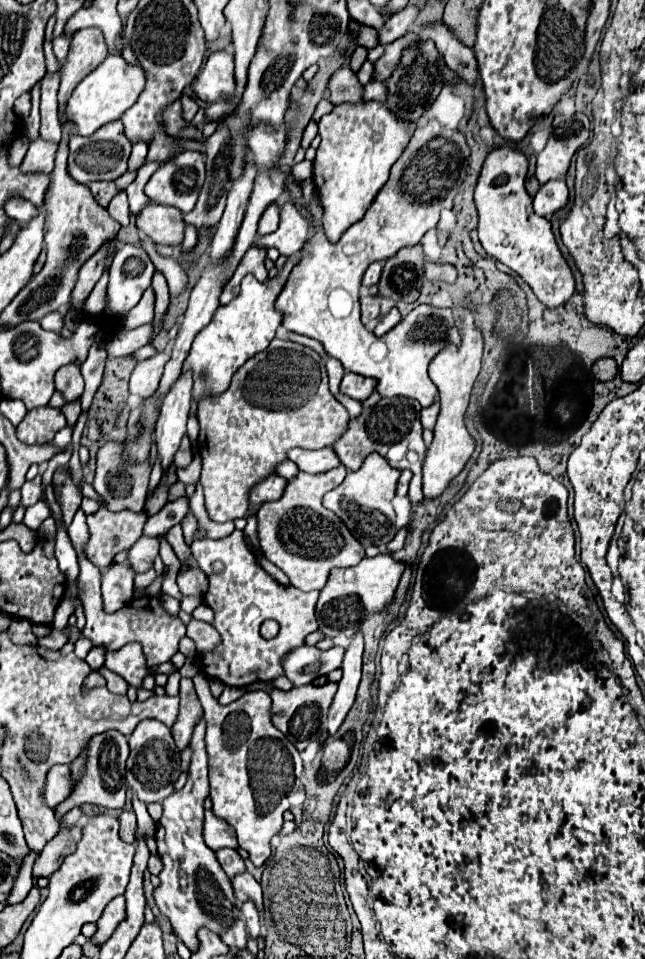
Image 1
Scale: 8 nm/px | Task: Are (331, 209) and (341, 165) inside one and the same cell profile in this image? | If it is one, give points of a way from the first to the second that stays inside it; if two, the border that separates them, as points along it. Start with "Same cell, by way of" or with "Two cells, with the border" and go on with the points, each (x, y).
Same cell, by way of (337, 191)

